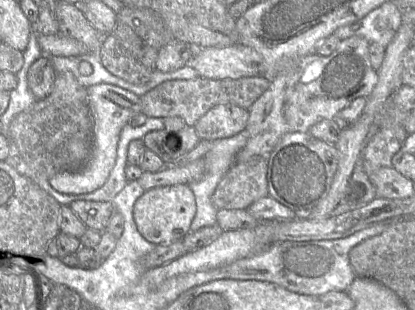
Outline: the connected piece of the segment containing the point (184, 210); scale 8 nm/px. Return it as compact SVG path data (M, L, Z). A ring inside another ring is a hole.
M187 184L157 187L147 190L134 204L133 217L139 233L155 245L168 245L182 238L190 231L196 214L196 201Z

